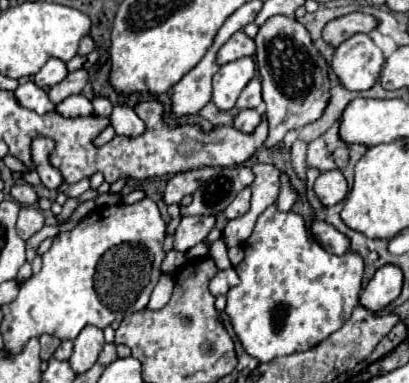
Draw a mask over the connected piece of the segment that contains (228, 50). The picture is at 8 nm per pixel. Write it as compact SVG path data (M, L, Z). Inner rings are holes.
M239 30L239 32L235 32L235 34L223 44L223 48L221 48L219 54L217 54L217 62L219 62L219 64L227 64L227 62L245 58L245 56L255 56L255 54L257 54L255 40L249 38L243 30Z

